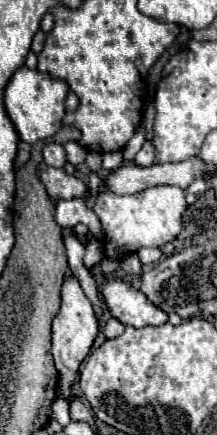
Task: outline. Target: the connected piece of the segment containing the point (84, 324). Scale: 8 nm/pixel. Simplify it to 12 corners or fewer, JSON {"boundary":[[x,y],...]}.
{"boundary":[[65,276],[53,320],[57,396],[73,380],[99,332],[75,276]]}

